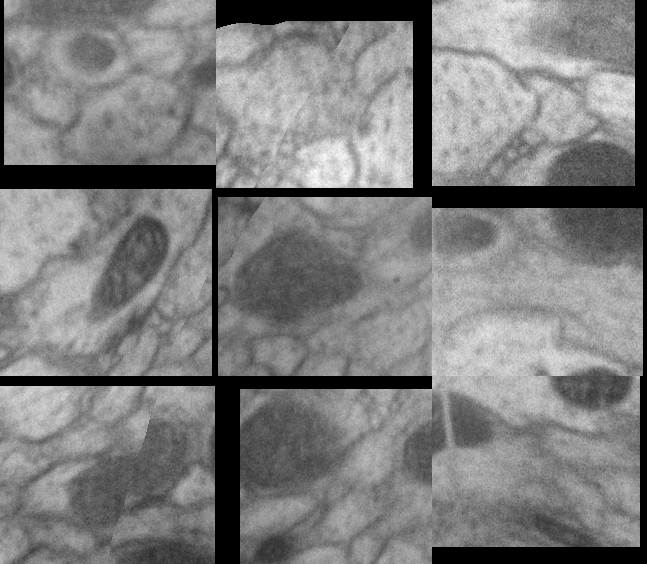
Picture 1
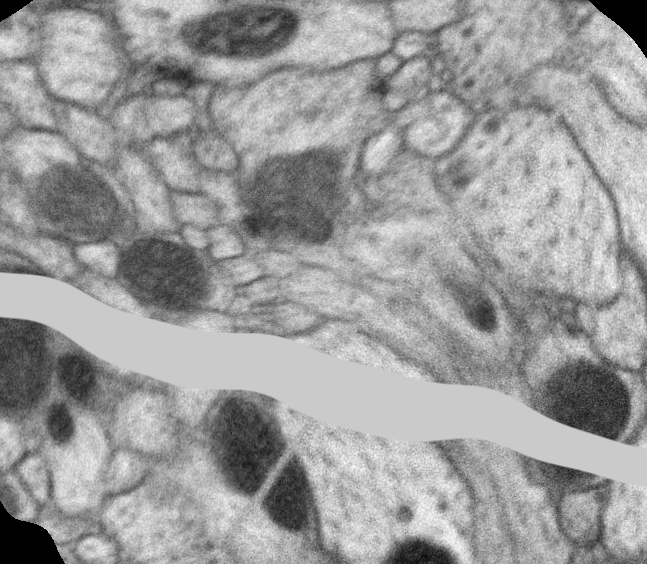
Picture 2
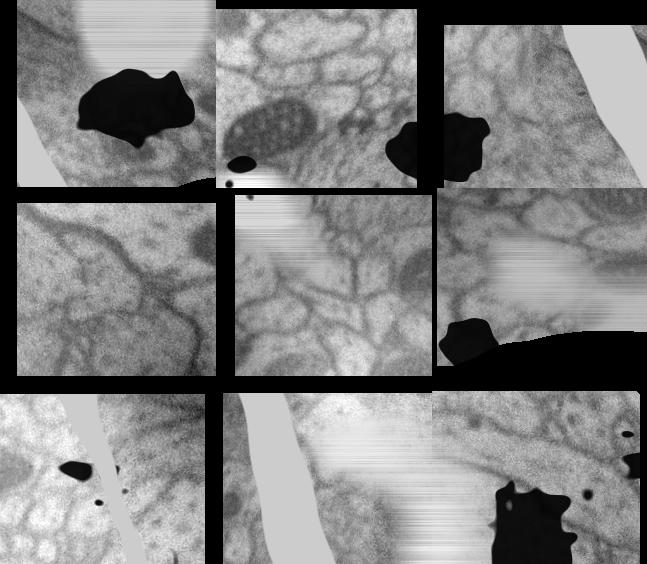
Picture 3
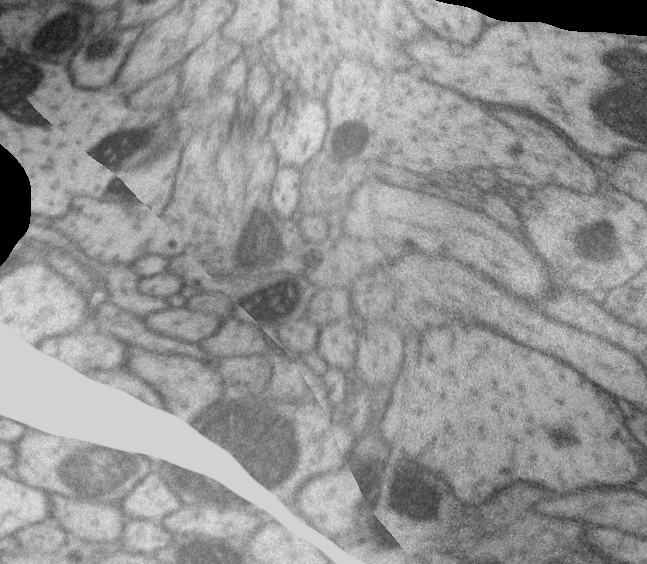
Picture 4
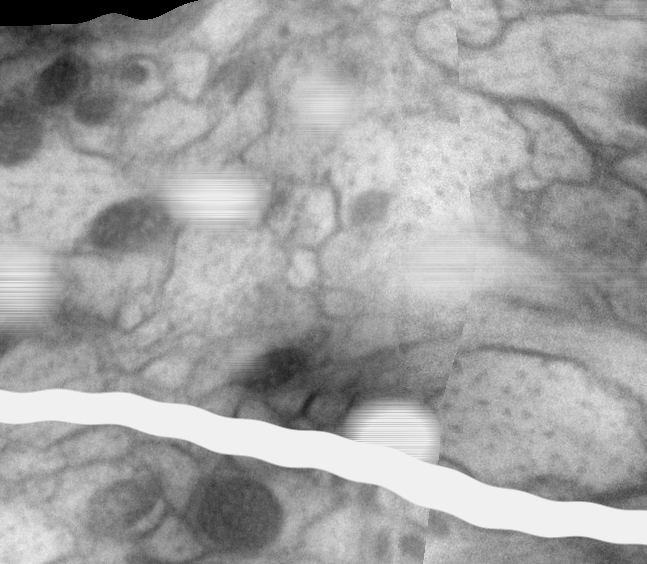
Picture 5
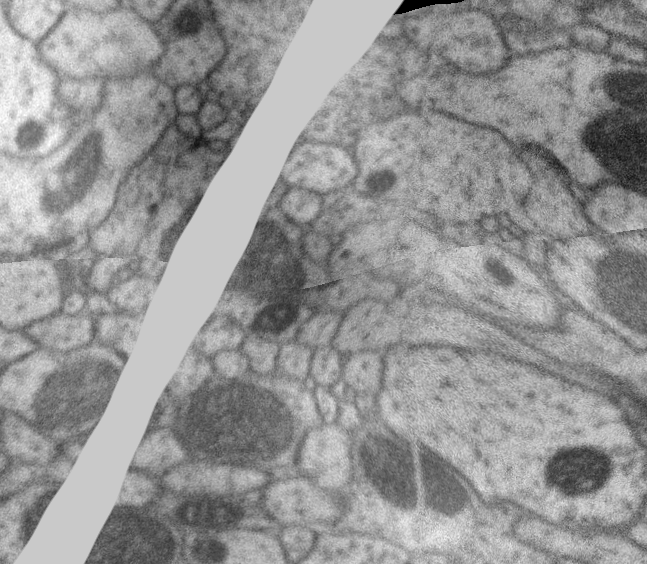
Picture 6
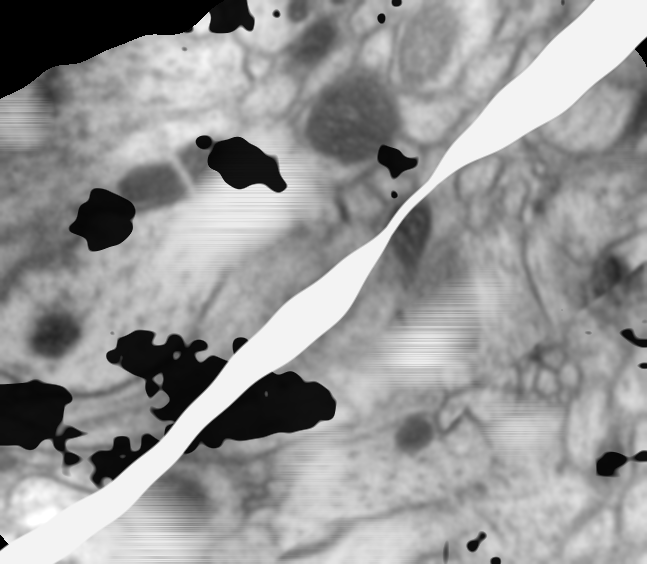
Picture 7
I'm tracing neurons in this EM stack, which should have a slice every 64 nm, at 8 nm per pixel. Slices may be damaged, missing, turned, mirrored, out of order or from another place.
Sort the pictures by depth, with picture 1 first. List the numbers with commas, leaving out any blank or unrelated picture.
1, 2, 6, 7, 4, 5, 3

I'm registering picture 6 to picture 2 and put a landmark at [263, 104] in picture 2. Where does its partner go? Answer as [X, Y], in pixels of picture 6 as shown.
[128, 214]

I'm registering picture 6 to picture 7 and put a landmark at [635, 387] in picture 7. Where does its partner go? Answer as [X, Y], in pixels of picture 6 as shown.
[138, 43]

